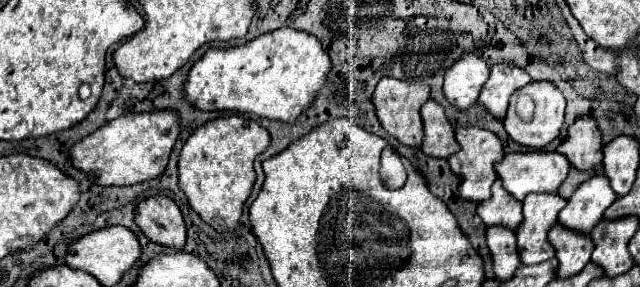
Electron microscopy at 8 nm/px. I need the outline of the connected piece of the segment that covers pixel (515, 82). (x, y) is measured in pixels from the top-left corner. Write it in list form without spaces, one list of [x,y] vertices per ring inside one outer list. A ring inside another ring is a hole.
[[[511,63],[493,65],[491,75],[489,75],[489,79],[483,85],[483,91],[479,95],[479,101],[487,107],[487,111],[493,117],[503,119],[507,113],[509,97],[513,95],[513,91],[527,85],[529,81],[531,81],[531,77],[523,69],[519,69]]]

